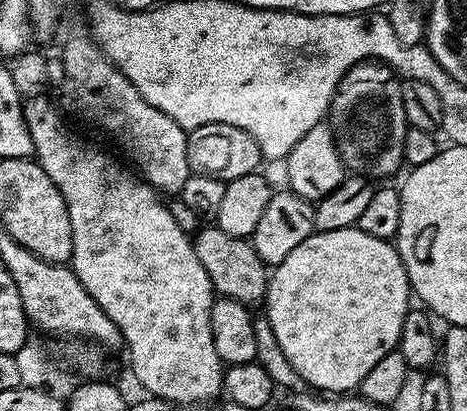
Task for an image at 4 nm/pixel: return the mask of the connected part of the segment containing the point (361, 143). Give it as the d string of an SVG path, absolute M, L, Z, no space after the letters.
M382 62L355 64L341 78L331 100L329 123L335 134L335 145L343 159L343 167L348 173L376 178L391 176L399 167L404 167L403 147L409 125L405 118L405 104L401 102L402 89L402 83L393 75L392 69Z

